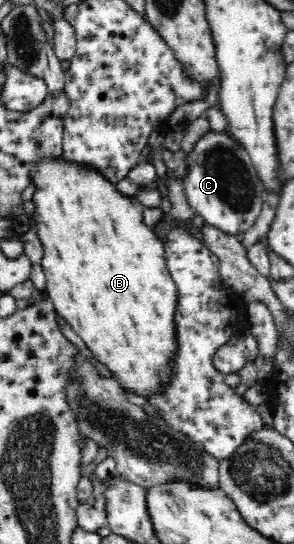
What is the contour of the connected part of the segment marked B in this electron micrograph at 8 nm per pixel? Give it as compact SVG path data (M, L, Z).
M44 155L36 159L27 176L29 176L29 184L34 184L34 196L31 199L34 210L32 210L32 216L29 216L29 221L34 222L34 230L36 230L40 246L42 246L42 260L38 265L45 274L45 290L52 305L56 312L70 324L72 330L82 338L94 358L106 366L113 374L113 378L118 381L124 390L146 398L150 393L161 389L169 379L170 364L174 360L173 352L175 351L173 318L176 300L178 300L178 290L166 267L164 244L156 236L153 228L145 223L143 217L143 208L145 206L140 204L135 196L124 195L124 193L120 192L116 187L116 183L110 181L102 173L102 169L80 161L68 161L64 155L54 157Z

